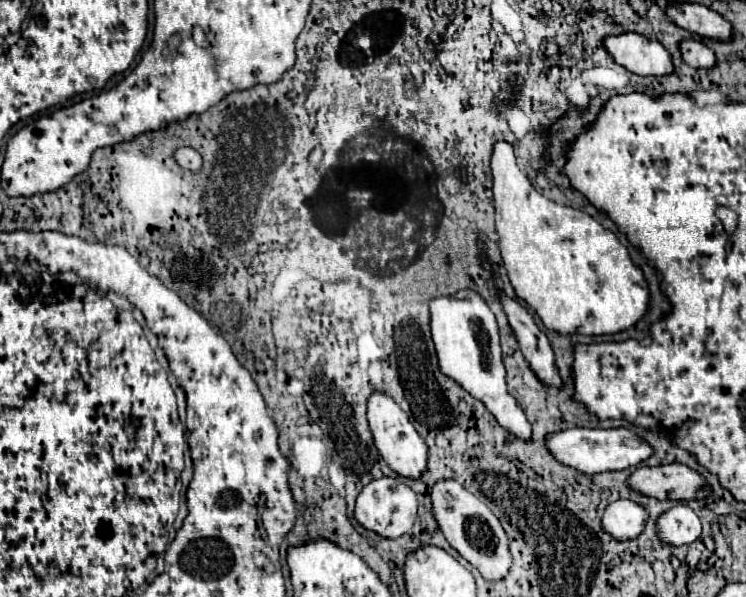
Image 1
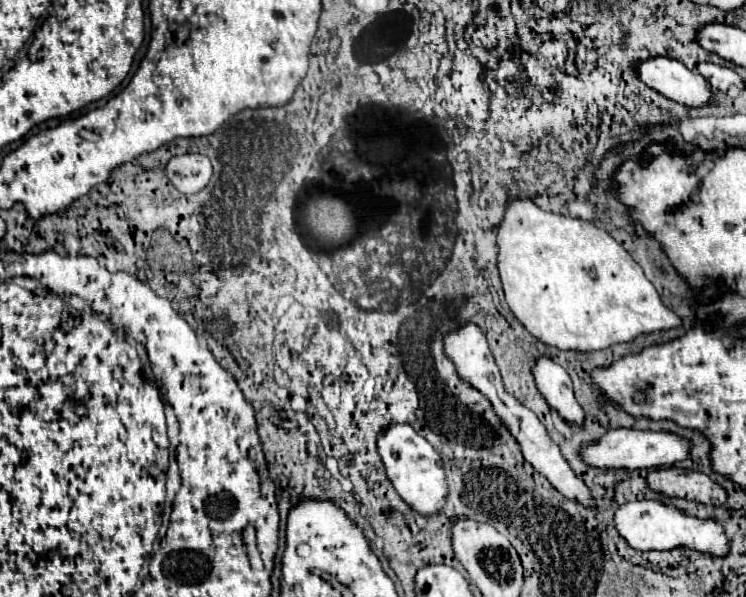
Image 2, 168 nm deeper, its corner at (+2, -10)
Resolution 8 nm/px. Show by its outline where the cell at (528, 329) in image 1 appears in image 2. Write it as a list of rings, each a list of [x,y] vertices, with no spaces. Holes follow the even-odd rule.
[[[541,357],[533,369],[533,375],[535,375],[535,383],[537,383],[541,395],[545,397],[545,401],[549,403],[549,407],[555,409],[567,423],[571,423],[575,427],[583,427],[585,411],[575,399],[569,373],[561,365],[553,363],[551,359]]]

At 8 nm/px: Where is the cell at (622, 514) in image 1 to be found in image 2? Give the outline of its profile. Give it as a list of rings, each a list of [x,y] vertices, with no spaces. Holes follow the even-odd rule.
[[[655,499],[623,503],[615,511],[615,525],[621,537],[625,537],[627,543],[639,551],[649,551],[649,549],[671,551],[677,547],[687,547],[709,557],[725,557],[729,553],[729,537],[719,521],[687,515],[683,509],[669,507]]]

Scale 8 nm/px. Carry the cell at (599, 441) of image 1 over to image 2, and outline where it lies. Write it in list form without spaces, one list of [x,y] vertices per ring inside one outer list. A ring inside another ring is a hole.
[[[611,429],[599,443],[583,449],[583,459],[587,465],[603,469],[649,469],[673,465],[689,457],[691,441],[669,431],[637,431],[637,429]]]

